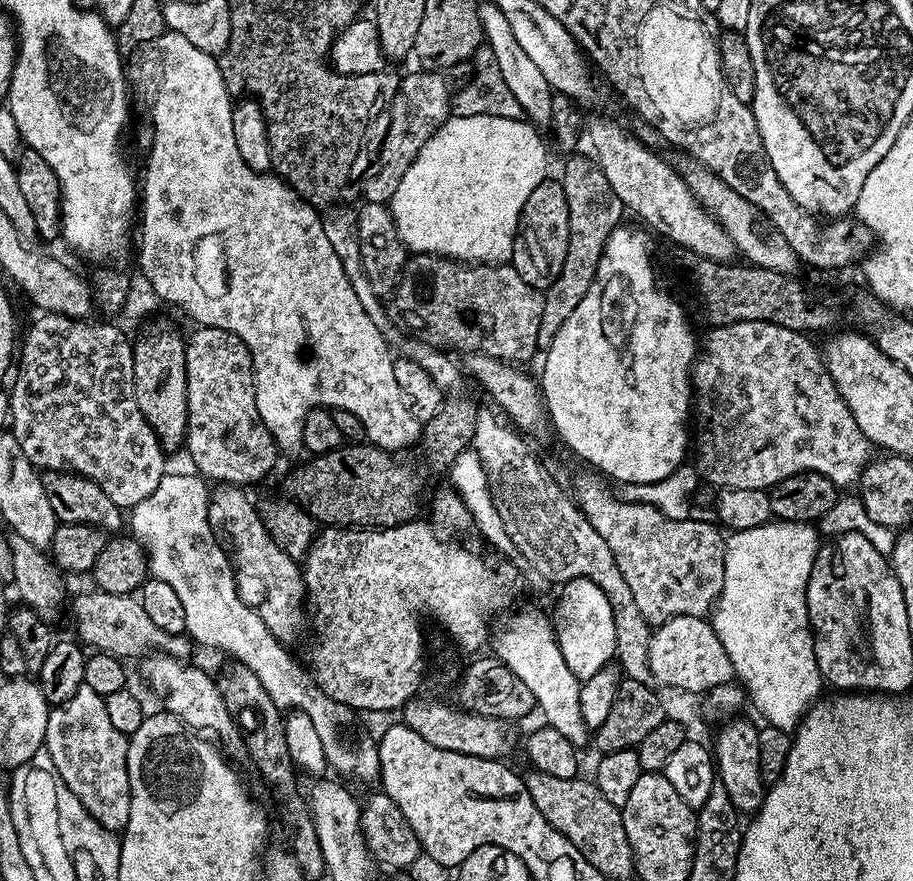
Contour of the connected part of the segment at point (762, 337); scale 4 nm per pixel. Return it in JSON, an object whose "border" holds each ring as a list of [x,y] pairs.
{"border":[[[734,322],[733,324],[718,324],[707,329],[708,337],[703,337],[698,348],[698,355],[692,362],[692,398],[694,401],[694,424],[700,429],[694,432],[694,452],[697,452],[694,467],[700,473],[700,479],[705,485],[713,484],[713,489],[741,488],[750,490],[758,488],[770,490],[778,482],[790,478],[799,472],[817,472],[826,477],[830,483],[843,486],[855,485],[860,479],[862,470],[867,466],[873,455],[873,445],[869,444],[866,434],[858,430],[858,422],[854,422],[854,414],[846,406],[842,394],[834,386],[830,374],[824,365],[824,358],[819,347],[811,344],[809,337],[803,332],[786,330],[786,326],[778,326],[770,322]]]}

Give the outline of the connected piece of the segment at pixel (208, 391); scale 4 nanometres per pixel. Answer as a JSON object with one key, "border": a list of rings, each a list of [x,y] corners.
{"border":[[[203,326],[195,329],[197,332],[187,337],[184,349],[186,350],[186,406],[188,407],[188,435],[186,437],[186,452],[192,455],[192,460],[196,463],[195,471],[199,473],[205,481],[216,484],[235,484],[237,486],[249,486],[256,484],[272,467],[276,464],[278,449],[276,439],[266,430],[262,418],[258,414],[256,405],[256,379],[252,377],[252,355],[250,350],[244,345],[244,340],[238,338],[234,333],[227,332],[221,328],[205,328]]]}

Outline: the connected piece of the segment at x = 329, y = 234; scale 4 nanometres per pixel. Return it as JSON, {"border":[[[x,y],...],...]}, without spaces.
{"border":[[[344,202],[333,203],[323,209],[322,219],[326,230],[326,239],[329,240],[334,254],[338,254],[338,262],[342,262],[342,270],[346,270],[346,278],[350,278],[350,286],[354,286],[354,294],[358,294],[358,302],[362,302],[362,310],[366,310],[366,314],[370,314],[370,322],[374,322],[374,326],[378,326],[378,330],[384,335],[384,341],[388,344],[389,349],[395,350],[405,360],[418,362],[418,366],[422,366],[422,370],[426,370],[426,374],[430,374],[430,378],[434,378],[434,382],[441,390],[458,387],[460,376],[462,377],[461,365],[457,361],[455,364],[448,357],[451,355],[447,351],[417,340],[411,334],[405,334],[399,323],[390,315],[385,301],[384,304],[380,301],[383,300],[381,293],[376,292],[374,286],[370,286],[370,278],[366,278],[366,270],[362,270],[362,250],[358,247],[358,230],[356,229],[356,208],[352,206],[347,208],[346,205],[347,203]]]}

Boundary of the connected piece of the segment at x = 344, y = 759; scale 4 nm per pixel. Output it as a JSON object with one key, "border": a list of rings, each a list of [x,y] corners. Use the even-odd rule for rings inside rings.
{"border":[[[165,474],[162,482],[158,482],[158,490],[154,490],[154,494],[150,494],[150,498],[138,502],[138,506],[131,509],[130,512],[131,535],[144,546],[149,573],[157,580],[167,582],[178,593],[178,599],[182,601],[182,607],[186,613],[185,633],[197,645],[209,644],[212,648],[221,648],[222,651],[232,655],[233,661],[254,670],[254,675],[257,676],[258,682],[262,682],[266,694],[270,694],[274,706],[278,706],[281,710],[306,714],[314,722],[315,729],[318,730],[318,736],[322,740],[322,747],[328,759],[328,767],[333,773],[341,772],[341,774],[336,774],[341,777],[353,776],[356,780],[375,781],[380,774],[377,741],[375,739],[360,740],[351,748],[340,737],[340,723],[344,720],[343,714],[345,715],[341,705],[325,695],[324,691],[312,680],[311,671],[302,664],[300,666],[288,653],[289,649],[281,644],[274,634],[270,634],[270,630],[266,630],[266,622],[262,622],[259,611],[253,605],[251,608],[240,597],[240,592],[236,589],[238,577],[229,553],[216,533],[213,532],[208,521],[209,485],[199,475],[191,475]]]}

